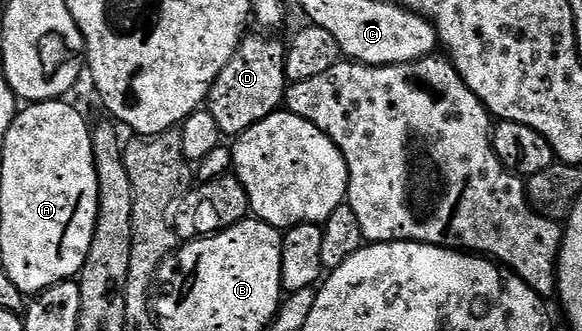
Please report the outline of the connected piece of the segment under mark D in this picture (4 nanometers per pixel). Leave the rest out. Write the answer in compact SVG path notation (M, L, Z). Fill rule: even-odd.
M250 34L242 40L240 49L209 87L206 108L227 137L236 137L251 125L273 115L284 104L285 92L288 91L286 44L269 38L272 36L258 34Z

